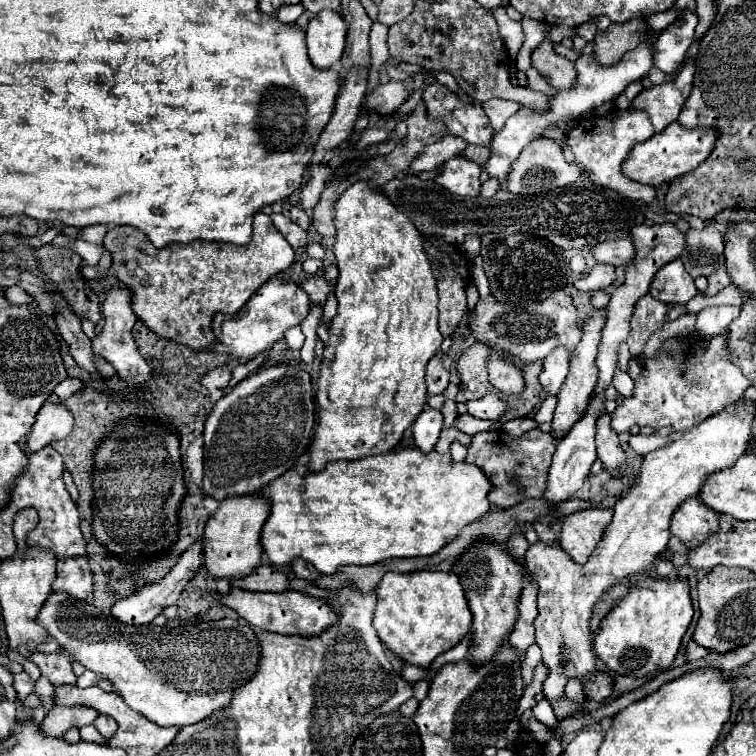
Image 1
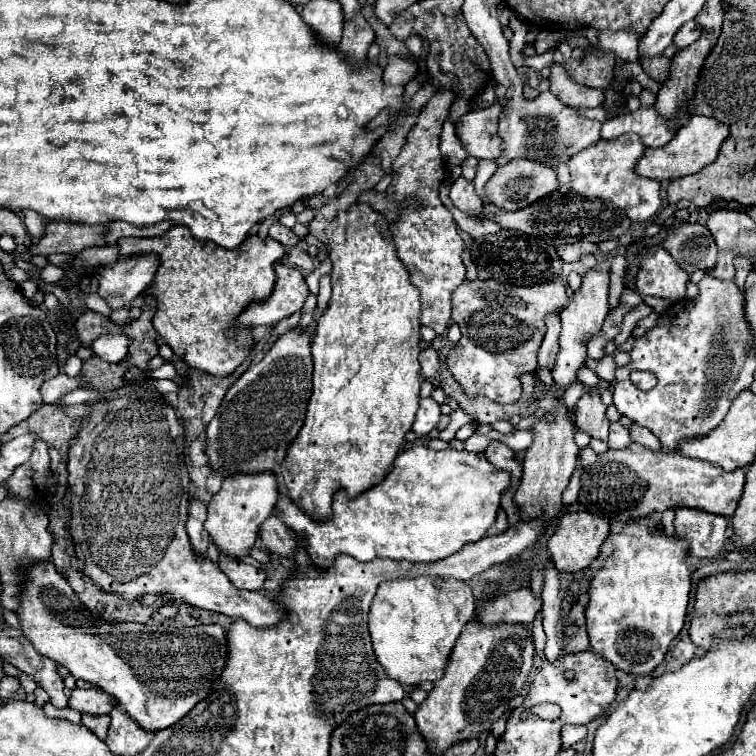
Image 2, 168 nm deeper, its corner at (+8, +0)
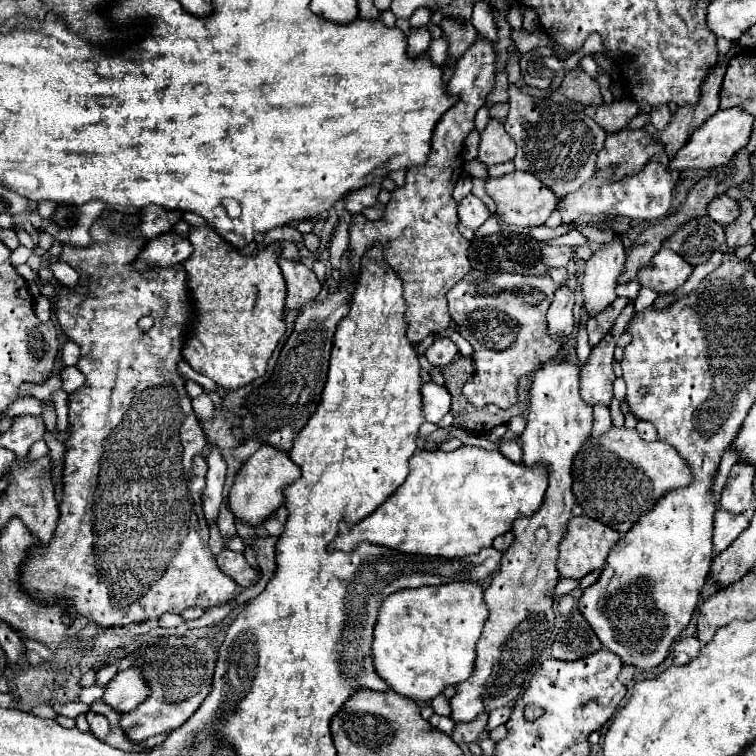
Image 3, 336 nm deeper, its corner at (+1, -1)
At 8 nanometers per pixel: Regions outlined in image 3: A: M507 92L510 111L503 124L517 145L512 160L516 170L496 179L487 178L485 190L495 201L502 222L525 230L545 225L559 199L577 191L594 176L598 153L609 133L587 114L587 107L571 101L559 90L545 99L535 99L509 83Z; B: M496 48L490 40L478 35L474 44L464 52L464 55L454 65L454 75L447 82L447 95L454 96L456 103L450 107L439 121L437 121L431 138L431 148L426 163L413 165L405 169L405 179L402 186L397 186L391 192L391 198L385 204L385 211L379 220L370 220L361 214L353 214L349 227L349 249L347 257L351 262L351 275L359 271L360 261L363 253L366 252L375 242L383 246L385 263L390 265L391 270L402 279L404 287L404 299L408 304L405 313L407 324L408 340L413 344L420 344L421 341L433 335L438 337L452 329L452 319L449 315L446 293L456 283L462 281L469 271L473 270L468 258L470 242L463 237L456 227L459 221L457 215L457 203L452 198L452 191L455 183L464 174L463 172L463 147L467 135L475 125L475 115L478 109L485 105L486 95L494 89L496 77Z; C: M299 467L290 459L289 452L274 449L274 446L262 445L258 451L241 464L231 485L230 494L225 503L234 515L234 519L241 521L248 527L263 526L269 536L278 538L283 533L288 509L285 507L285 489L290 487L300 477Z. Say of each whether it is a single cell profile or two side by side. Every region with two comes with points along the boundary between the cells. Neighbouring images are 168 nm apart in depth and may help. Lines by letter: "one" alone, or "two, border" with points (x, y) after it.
A: two, border (516, 170), (520, 169), (531, 172), (560, 198)
B: one
C: two, border (284, 506), (282, 505), (274, 512), (263, 525)

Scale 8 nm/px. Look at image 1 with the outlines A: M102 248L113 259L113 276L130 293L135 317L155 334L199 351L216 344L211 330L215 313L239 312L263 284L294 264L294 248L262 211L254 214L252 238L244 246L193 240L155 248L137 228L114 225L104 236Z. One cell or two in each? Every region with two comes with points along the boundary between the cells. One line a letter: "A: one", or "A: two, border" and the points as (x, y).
A: one

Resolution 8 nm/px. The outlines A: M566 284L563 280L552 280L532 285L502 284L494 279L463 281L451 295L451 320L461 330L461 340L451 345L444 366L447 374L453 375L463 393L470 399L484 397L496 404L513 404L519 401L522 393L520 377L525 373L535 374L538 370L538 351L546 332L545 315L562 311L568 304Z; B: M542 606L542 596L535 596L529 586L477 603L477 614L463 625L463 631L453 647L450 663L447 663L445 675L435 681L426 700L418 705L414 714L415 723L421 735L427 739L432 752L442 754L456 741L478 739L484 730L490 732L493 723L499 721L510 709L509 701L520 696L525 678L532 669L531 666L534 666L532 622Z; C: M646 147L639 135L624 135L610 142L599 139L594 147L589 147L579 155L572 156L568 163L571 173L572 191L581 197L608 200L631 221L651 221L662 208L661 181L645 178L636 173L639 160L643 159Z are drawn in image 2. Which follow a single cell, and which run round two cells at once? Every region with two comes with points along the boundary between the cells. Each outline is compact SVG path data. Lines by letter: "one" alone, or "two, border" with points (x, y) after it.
A: one
B: two, border (477, 614), (479, 620), (486, 624), (522, 622), (531, 625)
C: one

